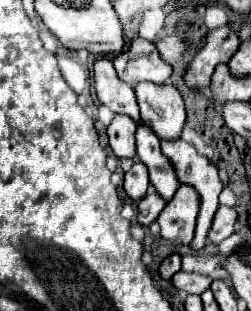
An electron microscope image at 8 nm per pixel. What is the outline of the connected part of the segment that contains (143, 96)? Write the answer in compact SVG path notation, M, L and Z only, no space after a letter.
M141 82L135 88L141 118L161 140L177 140L185 126L185 106L175 86L153 86L153 82Z

